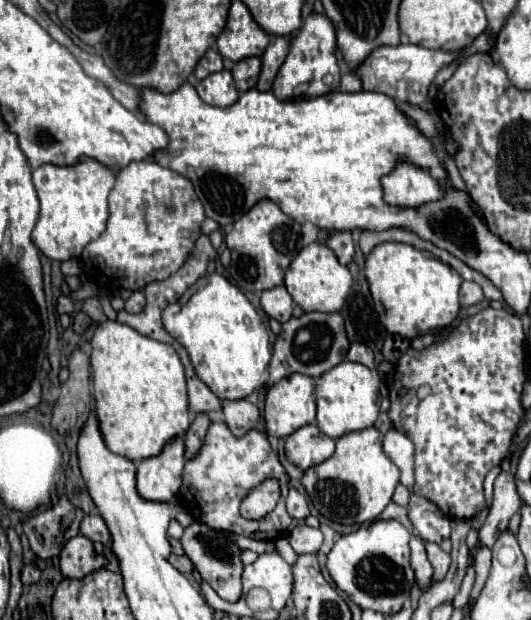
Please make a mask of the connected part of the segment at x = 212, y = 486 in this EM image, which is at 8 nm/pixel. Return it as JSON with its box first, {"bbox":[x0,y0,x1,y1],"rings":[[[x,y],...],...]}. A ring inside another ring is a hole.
{"bbox":[180,424,292,540],"rings":[[[210,424],[204,444],[198,450],[198,454],[192,460],[186,460],[184,466],[184,484],[180,488],[180,500],[184,502],[182,506],[198,520],[208,524],[210,528],[216,530],[230,530],[254,540],[272,540],[278,536],[284,536],[292,524],[292,518],[286,512],[284,500],[288,494],[288,476],[276,456],[276,452],[270,448],[268,438],[264,432],[258,430],[250,430],[246,436],[236,438],[226,424]],[[210,464],[210,466],[206,466]],[[268,478],[276,478],[280,482],[280,490],[282,490],[282,498],[276,504],[276,508],[272,512],[266,514],[266,518],[262,520],[246,520],[240,514],[240,502],[242,498],[246,498],[246,494],[256,488],[258,484],[262,484]],[[196,490],[198,490],[198,498],[196,498]],[[200,490],[204,490],[208,496],[200,500]]]}

